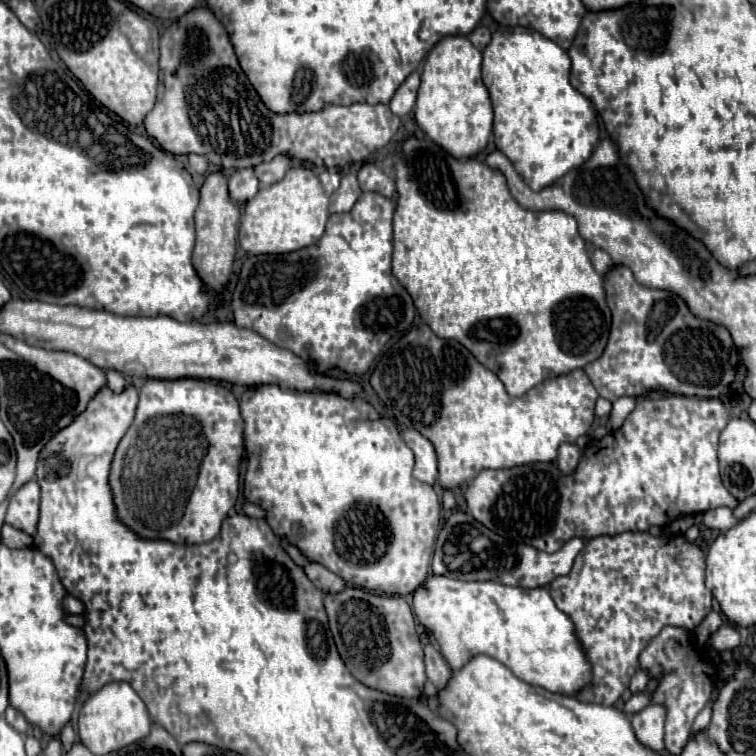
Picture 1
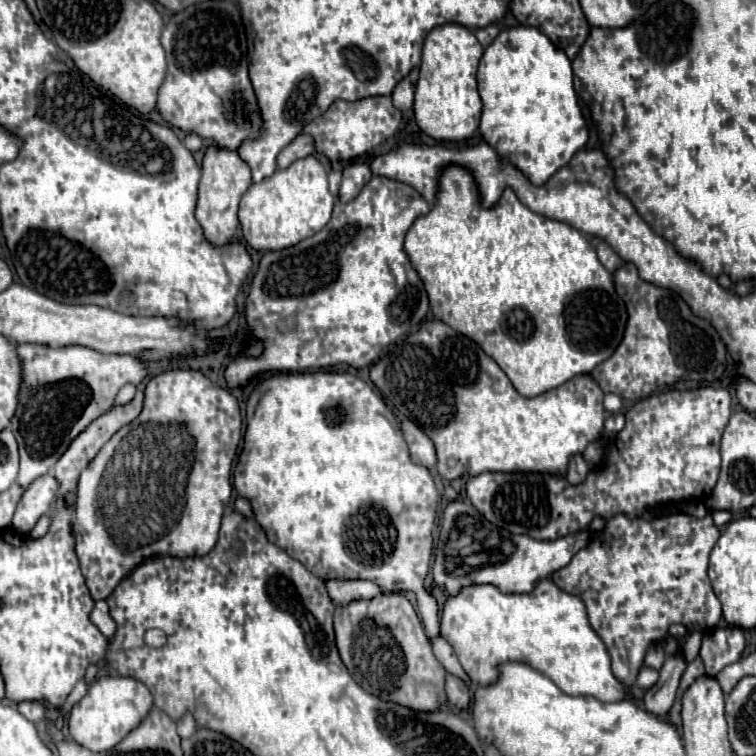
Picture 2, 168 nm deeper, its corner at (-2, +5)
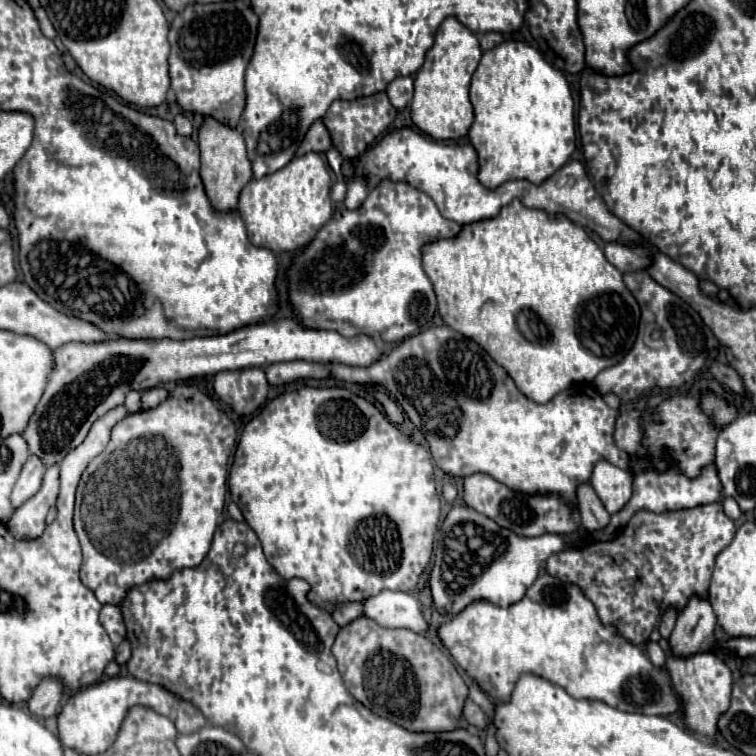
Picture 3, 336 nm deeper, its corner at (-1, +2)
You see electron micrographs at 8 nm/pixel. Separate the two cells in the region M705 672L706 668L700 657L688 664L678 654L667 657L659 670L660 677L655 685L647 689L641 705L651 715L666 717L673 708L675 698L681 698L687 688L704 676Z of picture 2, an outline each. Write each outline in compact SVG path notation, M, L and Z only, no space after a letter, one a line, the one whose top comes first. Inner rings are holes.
M678 654L665 659L659 670L660 677L656 684L647 689L642 706L651 715L663 718L673 708L675 698L677 698L680 677L686 669L687 663Z
M696 657L692 663L688 663L678 686L677 698L681 698L683 693L695 682L696 679L704 676L706 668L700 657Z

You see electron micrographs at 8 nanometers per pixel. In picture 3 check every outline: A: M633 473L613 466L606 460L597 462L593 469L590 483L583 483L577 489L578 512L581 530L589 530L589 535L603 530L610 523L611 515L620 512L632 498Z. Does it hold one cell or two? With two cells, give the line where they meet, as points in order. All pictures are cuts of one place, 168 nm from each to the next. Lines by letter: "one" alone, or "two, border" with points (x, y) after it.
A: two, border (590, 483), (598, 499), (610, 515)

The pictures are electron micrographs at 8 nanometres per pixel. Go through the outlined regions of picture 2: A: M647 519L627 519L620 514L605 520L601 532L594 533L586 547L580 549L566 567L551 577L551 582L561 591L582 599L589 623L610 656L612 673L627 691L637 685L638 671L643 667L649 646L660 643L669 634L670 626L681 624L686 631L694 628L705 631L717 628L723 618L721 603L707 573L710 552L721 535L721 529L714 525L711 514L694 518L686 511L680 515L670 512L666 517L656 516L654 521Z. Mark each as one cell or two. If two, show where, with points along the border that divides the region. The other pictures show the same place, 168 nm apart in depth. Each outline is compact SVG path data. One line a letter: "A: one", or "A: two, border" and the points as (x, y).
A: one

